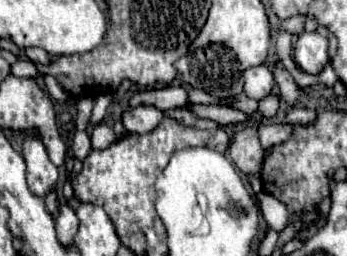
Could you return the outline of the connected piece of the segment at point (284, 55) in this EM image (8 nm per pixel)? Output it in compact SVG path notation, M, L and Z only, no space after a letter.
M280 32L276 42L276 52L282 64L289 72L295 71L298 68L292 60L292 35L288 32Z

